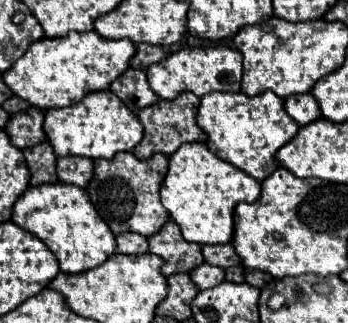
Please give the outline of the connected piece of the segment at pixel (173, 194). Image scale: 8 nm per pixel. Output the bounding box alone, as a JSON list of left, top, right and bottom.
[160,144,260,244]

